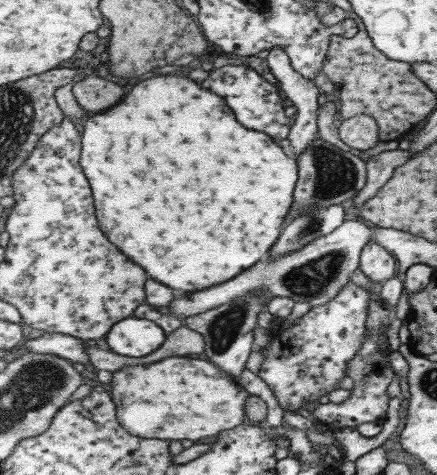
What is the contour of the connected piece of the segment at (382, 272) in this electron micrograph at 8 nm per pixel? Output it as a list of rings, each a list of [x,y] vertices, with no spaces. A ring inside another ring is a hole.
[[[371,240],[371,243],[362,250],[358,267],[378,288],[385,280],[395,275],[397,264],[393,255]]]

